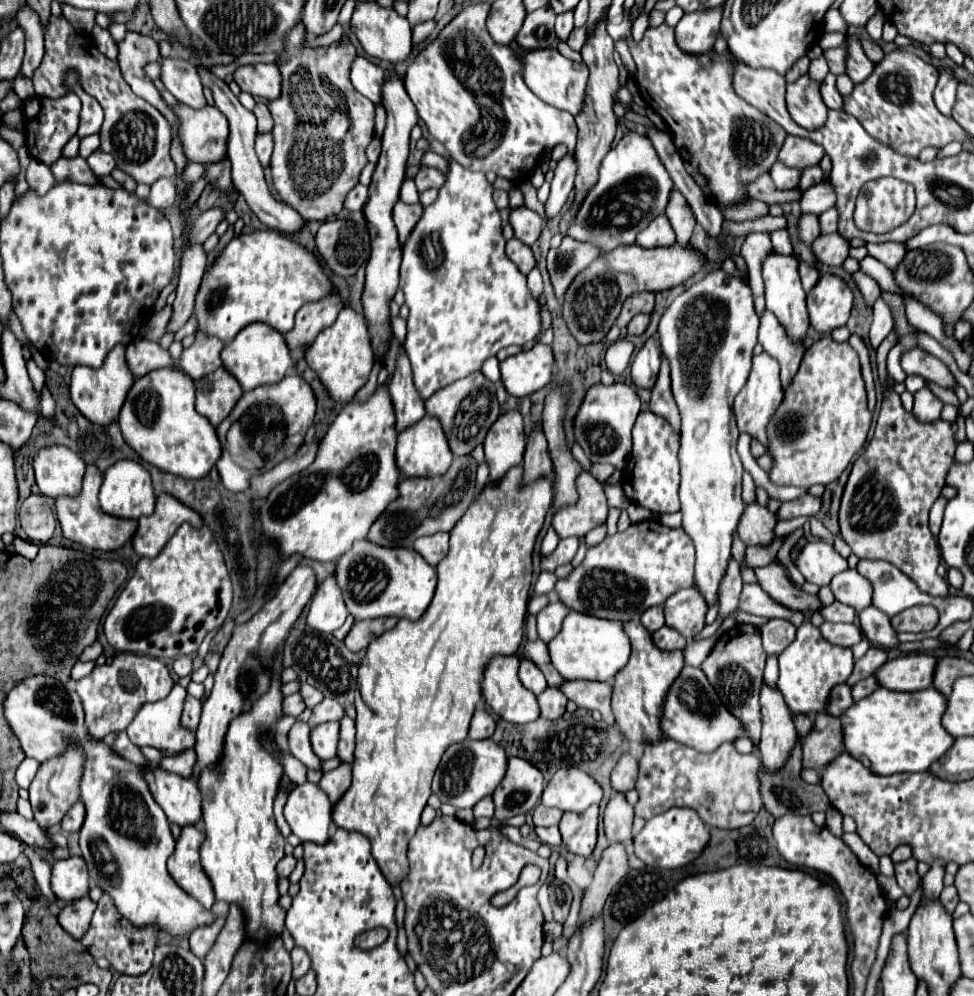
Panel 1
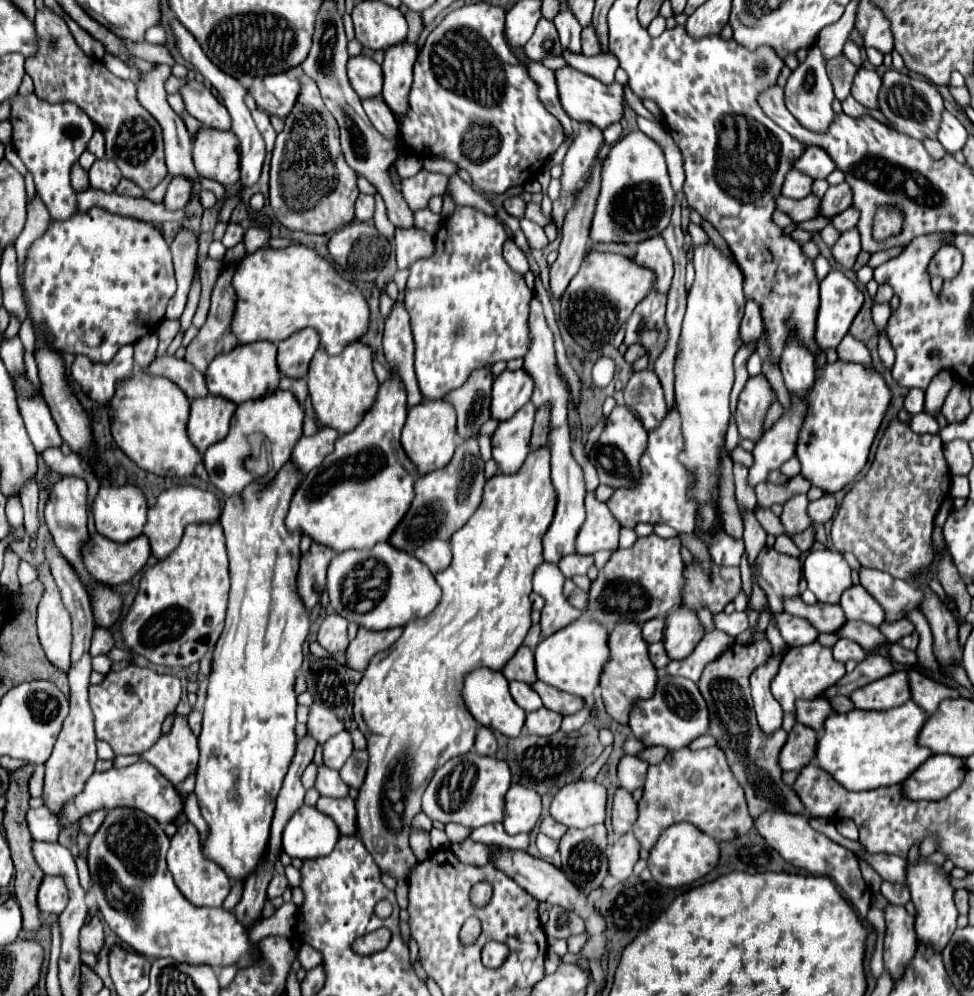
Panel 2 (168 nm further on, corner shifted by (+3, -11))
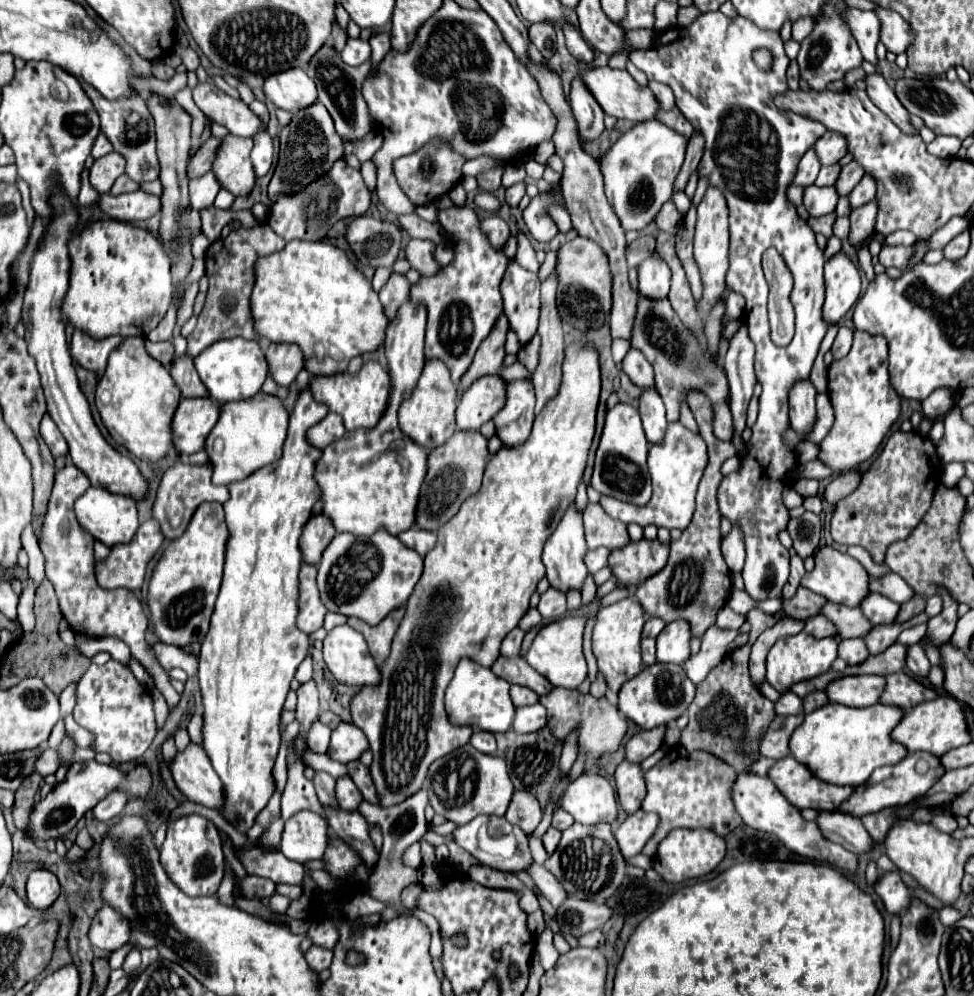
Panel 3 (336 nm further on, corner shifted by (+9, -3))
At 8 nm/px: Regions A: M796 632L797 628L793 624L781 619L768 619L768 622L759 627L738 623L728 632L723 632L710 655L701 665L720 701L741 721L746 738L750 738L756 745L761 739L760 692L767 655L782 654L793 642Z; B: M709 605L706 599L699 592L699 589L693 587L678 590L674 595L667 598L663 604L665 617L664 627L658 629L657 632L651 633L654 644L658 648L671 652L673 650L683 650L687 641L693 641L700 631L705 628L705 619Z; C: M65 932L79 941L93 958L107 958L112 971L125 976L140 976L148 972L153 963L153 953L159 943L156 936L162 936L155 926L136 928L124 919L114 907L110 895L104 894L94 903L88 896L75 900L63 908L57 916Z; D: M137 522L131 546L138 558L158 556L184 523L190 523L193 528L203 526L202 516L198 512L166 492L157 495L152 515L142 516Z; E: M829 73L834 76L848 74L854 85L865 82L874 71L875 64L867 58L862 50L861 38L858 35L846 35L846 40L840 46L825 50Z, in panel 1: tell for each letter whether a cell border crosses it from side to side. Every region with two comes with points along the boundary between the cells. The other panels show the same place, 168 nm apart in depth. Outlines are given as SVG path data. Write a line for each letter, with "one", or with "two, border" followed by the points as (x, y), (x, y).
A: two, border (759, 627), (758, 631), (762, 646), (767, 654)
B: two, border (664, 625), (672, 627), (686, 641)
C: two, border (97, 903), (87, 931), (80, 940)
D: one
E: two, border (845, 41), (845, 65), (847, 72)

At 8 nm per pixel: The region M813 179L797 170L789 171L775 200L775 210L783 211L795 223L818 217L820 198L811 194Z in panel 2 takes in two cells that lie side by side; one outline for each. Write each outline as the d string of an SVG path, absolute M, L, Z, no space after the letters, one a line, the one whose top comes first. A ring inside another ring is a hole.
M797 170L789 171L781 187L783 197L799 199L811 194L813 179L811 176L804 175Z
M813 194L799 199L791 199L778 195L775 200L775 210L783 211L795 223L808 221L818 217L820 198Z

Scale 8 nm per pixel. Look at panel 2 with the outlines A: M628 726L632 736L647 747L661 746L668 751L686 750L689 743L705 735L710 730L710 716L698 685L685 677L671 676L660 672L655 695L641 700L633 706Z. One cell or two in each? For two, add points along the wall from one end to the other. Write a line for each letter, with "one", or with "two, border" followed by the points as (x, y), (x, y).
A: one

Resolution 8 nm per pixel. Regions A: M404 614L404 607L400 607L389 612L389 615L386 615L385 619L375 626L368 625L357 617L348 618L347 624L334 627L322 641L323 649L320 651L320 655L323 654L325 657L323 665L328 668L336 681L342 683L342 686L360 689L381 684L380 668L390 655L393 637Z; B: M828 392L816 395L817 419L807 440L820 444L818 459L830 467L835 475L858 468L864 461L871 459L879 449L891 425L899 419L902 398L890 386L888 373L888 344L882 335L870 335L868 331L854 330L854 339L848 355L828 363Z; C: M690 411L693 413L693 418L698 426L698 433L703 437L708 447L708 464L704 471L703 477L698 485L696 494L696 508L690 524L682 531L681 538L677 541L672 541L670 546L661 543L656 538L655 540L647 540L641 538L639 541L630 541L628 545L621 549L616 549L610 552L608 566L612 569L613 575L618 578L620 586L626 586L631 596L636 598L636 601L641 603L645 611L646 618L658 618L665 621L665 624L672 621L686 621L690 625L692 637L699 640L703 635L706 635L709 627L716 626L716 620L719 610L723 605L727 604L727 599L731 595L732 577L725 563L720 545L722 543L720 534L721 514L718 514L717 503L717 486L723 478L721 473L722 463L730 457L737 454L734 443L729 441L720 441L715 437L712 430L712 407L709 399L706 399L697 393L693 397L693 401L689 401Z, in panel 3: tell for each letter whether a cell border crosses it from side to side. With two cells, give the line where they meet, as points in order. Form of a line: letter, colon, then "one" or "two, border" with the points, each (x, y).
A: two, border (345, 624), (348, 624), (360, 634), (367, 645), (372, 659), (380, 667)
B: two, border (828, 392), (827, 394), (833, 409), (833, 421), (828, 433), (820, 441), (820, 444)
C: two, border (670, 546), (664, 565), (657, 572), (645, 578), (635, 588), (633, 595)

